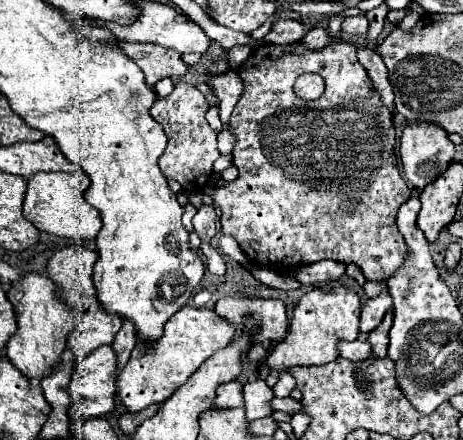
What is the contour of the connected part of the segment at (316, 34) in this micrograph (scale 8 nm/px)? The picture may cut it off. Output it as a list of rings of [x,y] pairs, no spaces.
[[[312,28],[306,36],[304,36],[304,40],[302,40],[302,44],[306,46],[310,46],[310,48],[322,48],[322,46],[326,46],[328,42],[346,42],[344,38],[336,38],[336,36],[328,36],[328,32],[324,30],[324,28]]]

